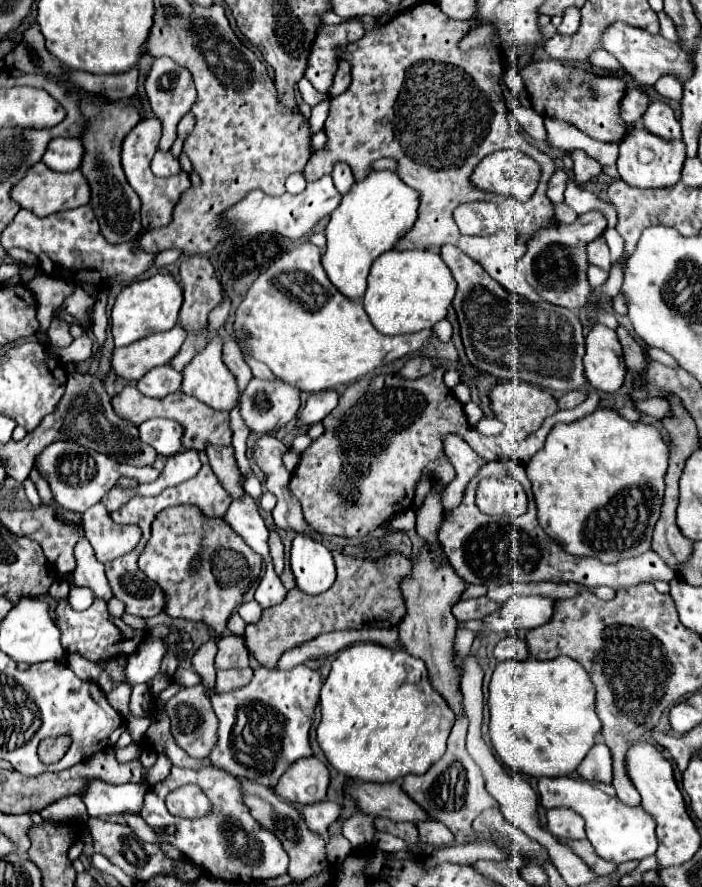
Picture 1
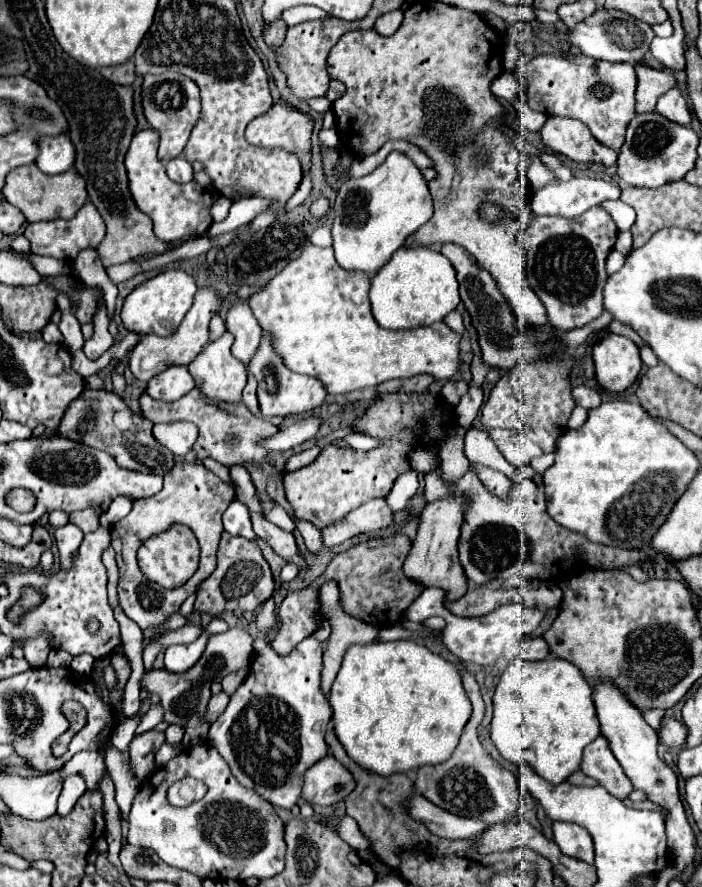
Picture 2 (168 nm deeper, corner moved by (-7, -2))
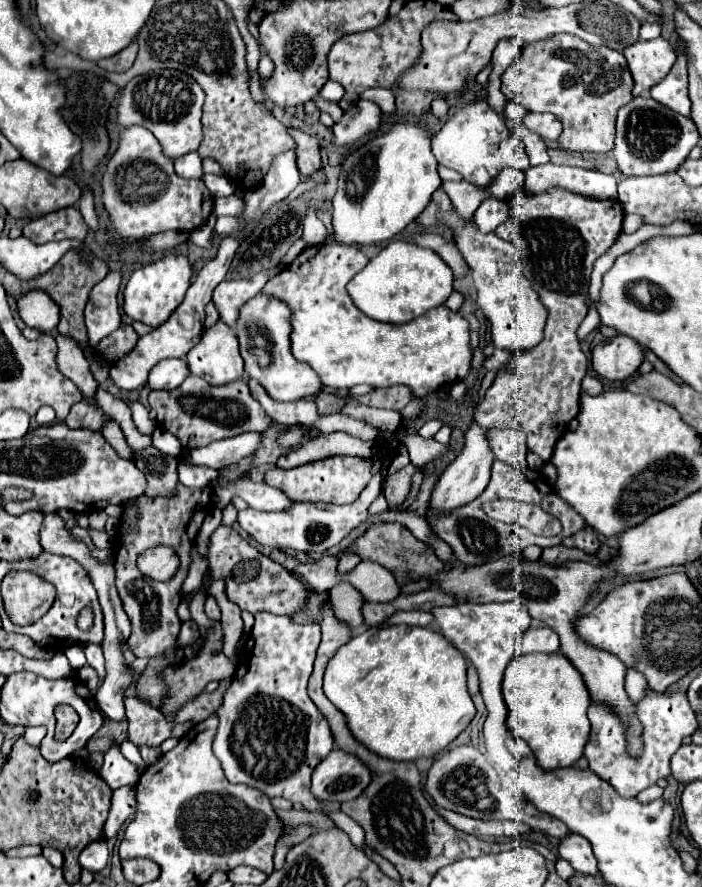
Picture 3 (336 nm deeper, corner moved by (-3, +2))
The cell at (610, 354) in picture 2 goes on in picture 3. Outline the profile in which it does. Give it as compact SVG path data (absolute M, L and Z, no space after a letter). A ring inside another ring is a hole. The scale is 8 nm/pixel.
M618 334L592 352L592 368L608 380L626 380L644 362L642 346L630 336Z

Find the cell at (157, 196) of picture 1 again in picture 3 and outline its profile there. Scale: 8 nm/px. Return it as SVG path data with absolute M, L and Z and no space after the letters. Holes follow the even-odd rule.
M130 126L120 132L118 148L102 174L102 204L118 236L138 240L168 230L196 230L212 214L214 196L202 180L186 180L174 172L174 160L164 156L152 132L142 126Z

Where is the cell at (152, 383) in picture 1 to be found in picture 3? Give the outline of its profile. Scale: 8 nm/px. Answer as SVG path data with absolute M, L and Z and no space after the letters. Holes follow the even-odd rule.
M172 358L172 360L162 360L158 362L148 376L148 386L152 390L170 390L178 388L184 378L190 374L186 360L182 358Z

